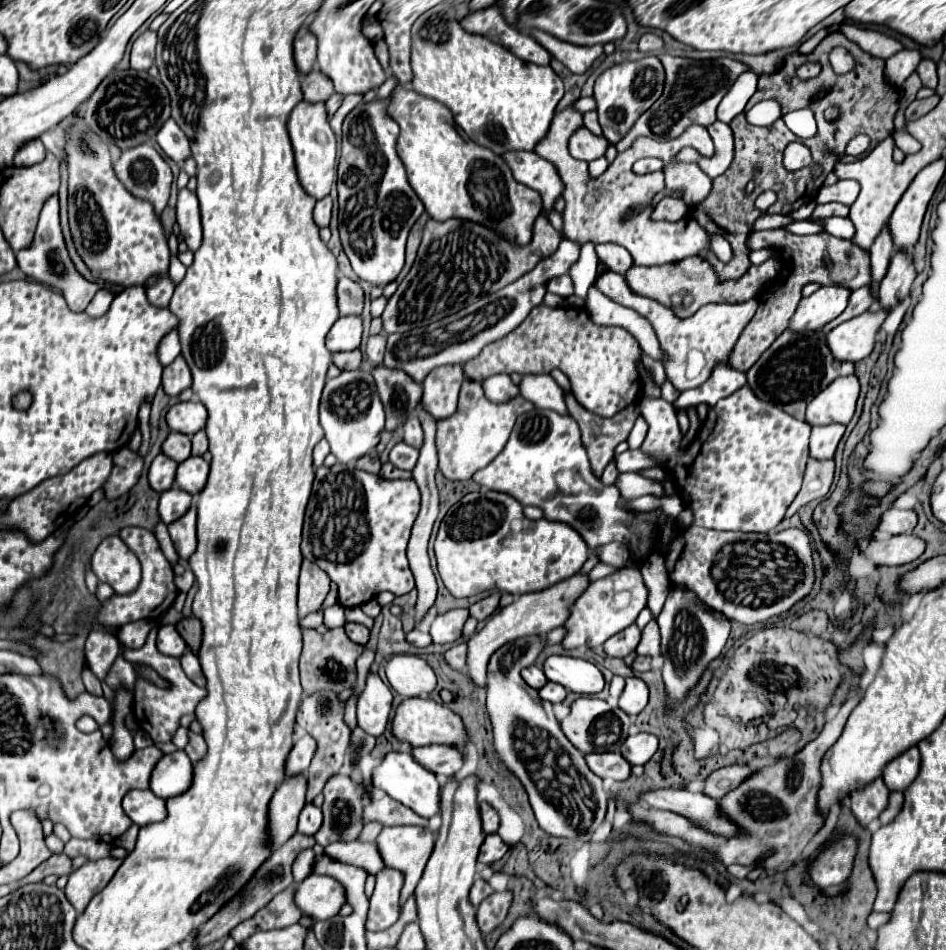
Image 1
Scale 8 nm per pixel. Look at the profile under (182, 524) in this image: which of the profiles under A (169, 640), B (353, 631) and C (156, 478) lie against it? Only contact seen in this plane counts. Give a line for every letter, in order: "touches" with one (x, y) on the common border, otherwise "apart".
A: apart
B: apart
C: apart

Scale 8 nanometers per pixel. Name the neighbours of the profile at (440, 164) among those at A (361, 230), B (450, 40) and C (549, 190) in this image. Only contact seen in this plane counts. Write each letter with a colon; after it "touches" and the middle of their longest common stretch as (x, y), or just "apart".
A: touches (400, 158)
B: touches (455, 121)
C: touches (520, 182)

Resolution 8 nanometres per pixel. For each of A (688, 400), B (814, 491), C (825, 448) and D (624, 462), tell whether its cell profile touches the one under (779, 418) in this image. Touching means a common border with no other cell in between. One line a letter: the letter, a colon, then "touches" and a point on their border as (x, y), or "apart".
A: touches (728, 395)
B: touches (799, 489)
C: touches (809, 441)
D: touches (650, 455)

